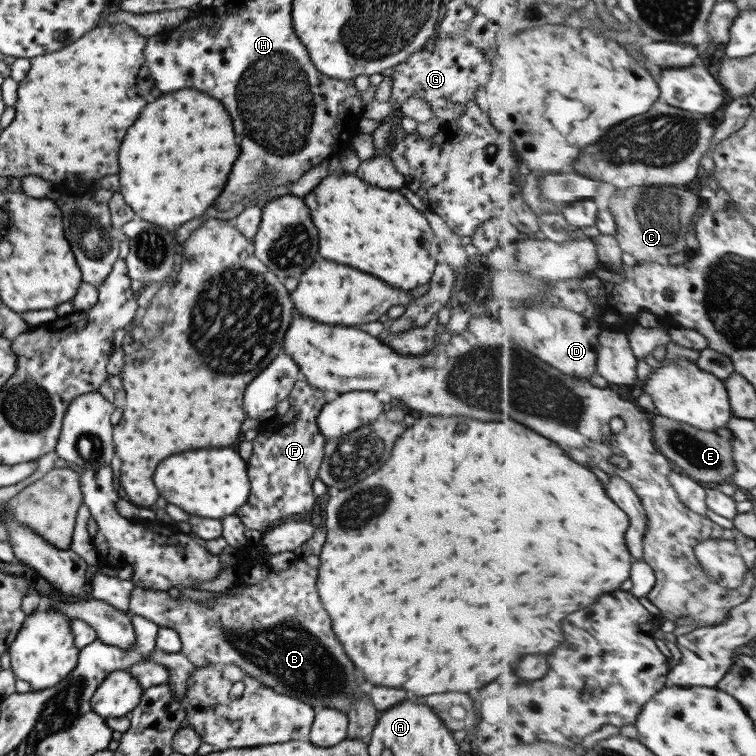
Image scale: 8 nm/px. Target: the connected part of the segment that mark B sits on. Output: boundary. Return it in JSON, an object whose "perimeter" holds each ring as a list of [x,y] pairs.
{"perimeter":[[[294,560],[285,571],[269,568],[263,581],[255,584],[238,582],[231,586],[225,595],[214,596],[202,604],[178,596],[171,599],[167,591],[133,587],[129,591],[129,613],[141,616],[149,622],[173,630],[179,638],[181,653],[193,664],[203,666],[237,666],[245,675],[253,677],[262,685],[272,688],[279,694],[289,695],[309,706],[334,708],[343,714],[357,697],[368,699],[367,686],[355,686],[353,664],[343,654],[339,642],[335,640],[329,618],[321,608],[315,581],[318,572],[304,563]]]}

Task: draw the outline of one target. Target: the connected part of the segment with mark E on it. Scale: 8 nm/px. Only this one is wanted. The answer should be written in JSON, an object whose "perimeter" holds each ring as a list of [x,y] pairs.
{"perimeter":[[[661,414],[652,415],[652,425],[656,447],[675,464],[679,471],[696,481],[723,483],[737,472],[733,458],[731,440],[719,436],[705,426],[692,427]]]}

